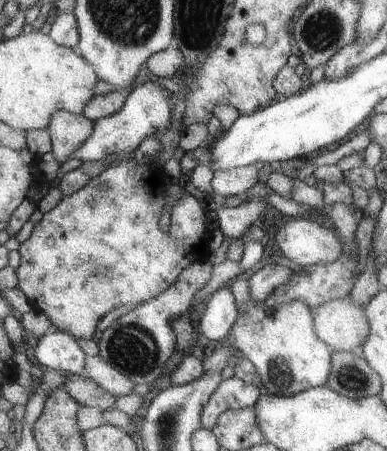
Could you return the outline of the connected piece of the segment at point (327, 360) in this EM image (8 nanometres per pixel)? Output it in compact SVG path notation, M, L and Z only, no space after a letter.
M249 277L233 281L229 289L235 295L239 313L235 325L231 327L231 335L225 341L233 341L239 351L257 365L265 383L263 391L267 395L291 397L329 383L333 375L333 349L317 335L317 315L307 301L297 299L289 305L277 307L273 313L267 313L261 305L257 307L253 303Z

